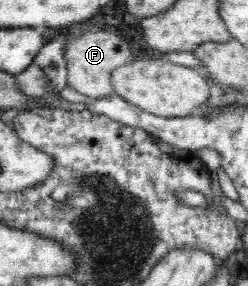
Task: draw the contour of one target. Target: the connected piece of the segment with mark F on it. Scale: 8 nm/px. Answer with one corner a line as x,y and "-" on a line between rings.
88,26
88,30
83,30
81,35
67,42
63,51
68,69
68,85
86,95
88,99
99,99
115,94
111,72
116,67
126,66
135,60
129,45
121,37
117,37
113,31
109,31
109,27

